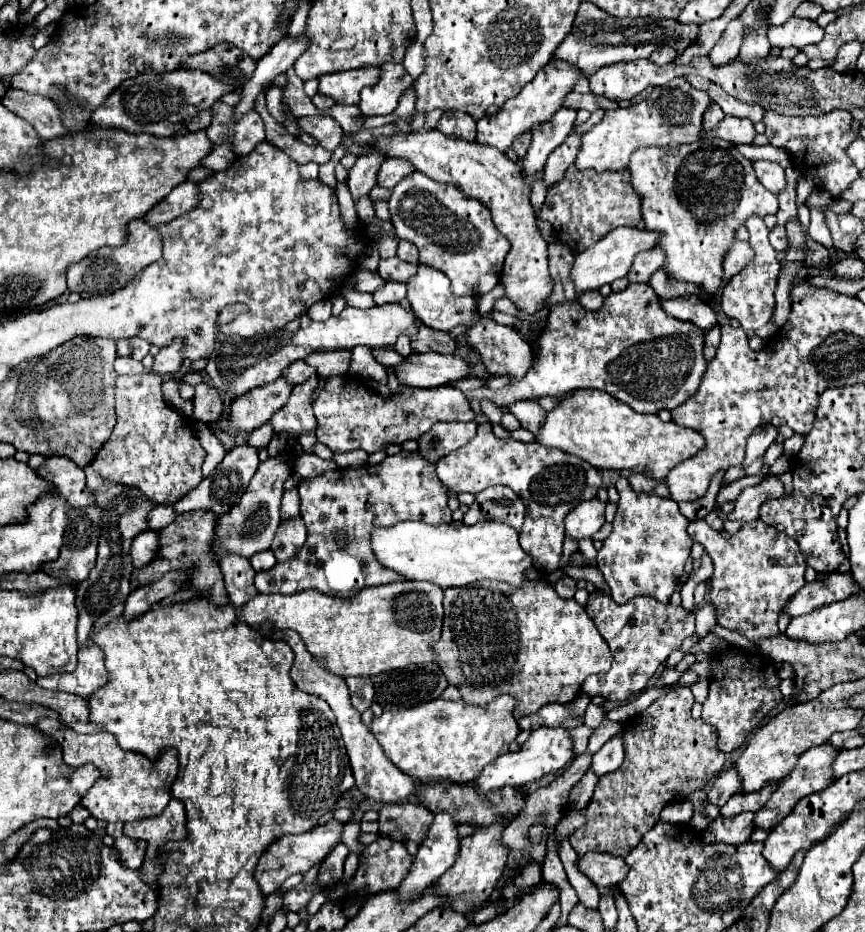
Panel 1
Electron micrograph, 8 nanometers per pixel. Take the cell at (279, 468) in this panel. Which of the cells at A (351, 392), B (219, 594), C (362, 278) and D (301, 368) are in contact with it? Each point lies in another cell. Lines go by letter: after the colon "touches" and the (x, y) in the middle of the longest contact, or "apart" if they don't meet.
A: apart
B: touches (213, 540)
C: apart
D: apart

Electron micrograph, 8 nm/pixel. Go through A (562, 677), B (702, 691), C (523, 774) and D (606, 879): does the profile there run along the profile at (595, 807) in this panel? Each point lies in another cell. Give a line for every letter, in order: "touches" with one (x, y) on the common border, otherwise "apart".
A: apart
B: touches (692, 693)
C: apart
D: touches (602, 853)

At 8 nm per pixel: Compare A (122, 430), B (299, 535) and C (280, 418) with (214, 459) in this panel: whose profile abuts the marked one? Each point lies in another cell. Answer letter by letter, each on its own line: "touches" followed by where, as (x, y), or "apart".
A: touches (203, 449)
B: apart
C: apart

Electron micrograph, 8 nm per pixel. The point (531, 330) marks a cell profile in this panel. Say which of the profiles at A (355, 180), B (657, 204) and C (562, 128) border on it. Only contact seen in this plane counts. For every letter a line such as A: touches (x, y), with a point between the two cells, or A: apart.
A: touches (382, 152)
B: apart
C: touches (521, 168)

